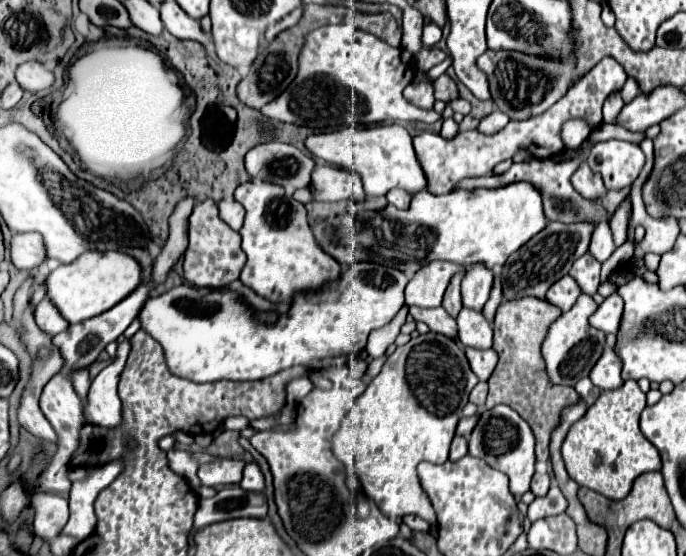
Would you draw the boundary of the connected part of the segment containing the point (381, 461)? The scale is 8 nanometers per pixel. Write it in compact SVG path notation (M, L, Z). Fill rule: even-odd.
M426 333L410 339L406 345L396 347L396 351L386 359L382 371L370 381L366 391L354 401L354 407L342 421L342 427L332 437L332 449L338 459L342 459L346 469L346 485L351 492L363 493L372 499L378 509L390 519L402 519L404 515L418 515L430 525L436 523L434 509L428 495L420 487L416 477L416 465L420 461L444 463L448 459L448 449L462 415L462 407L468 403L468 395L478 383L476 375L470 371L464 347L438 333ZM406 369L412 369L412 389L406 379Z

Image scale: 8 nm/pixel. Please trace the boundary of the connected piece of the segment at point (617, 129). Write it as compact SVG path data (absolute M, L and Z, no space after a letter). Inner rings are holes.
M602 124L599 128L593 130L588 139L592 143L598 143L609 139L618 139L634 143L640 143L645 133L630 132L622 126Z

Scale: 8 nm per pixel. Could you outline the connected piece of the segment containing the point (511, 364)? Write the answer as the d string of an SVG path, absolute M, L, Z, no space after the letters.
M524 297L518 301L504 301L496 309L494 317L494 345L492 349L498 353L498 365L494 373L488 379L488 399L486 409L492 409L498 403L506 403L508 407L514 407L518 415L530 425L534 437L536 437L536 459L548 461L548 443L550 433L554 425L560 421L560 411L566 405L572 405L580 401L574 387L564 385L552 385L544 373L544 359L540 355L540 345L544 341L544 335L552 321L560 317L560 309L546 299L536 297Z

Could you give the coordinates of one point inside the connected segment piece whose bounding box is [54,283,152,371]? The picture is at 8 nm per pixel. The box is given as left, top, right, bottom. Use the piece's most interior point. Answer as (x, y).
(80, 344)

